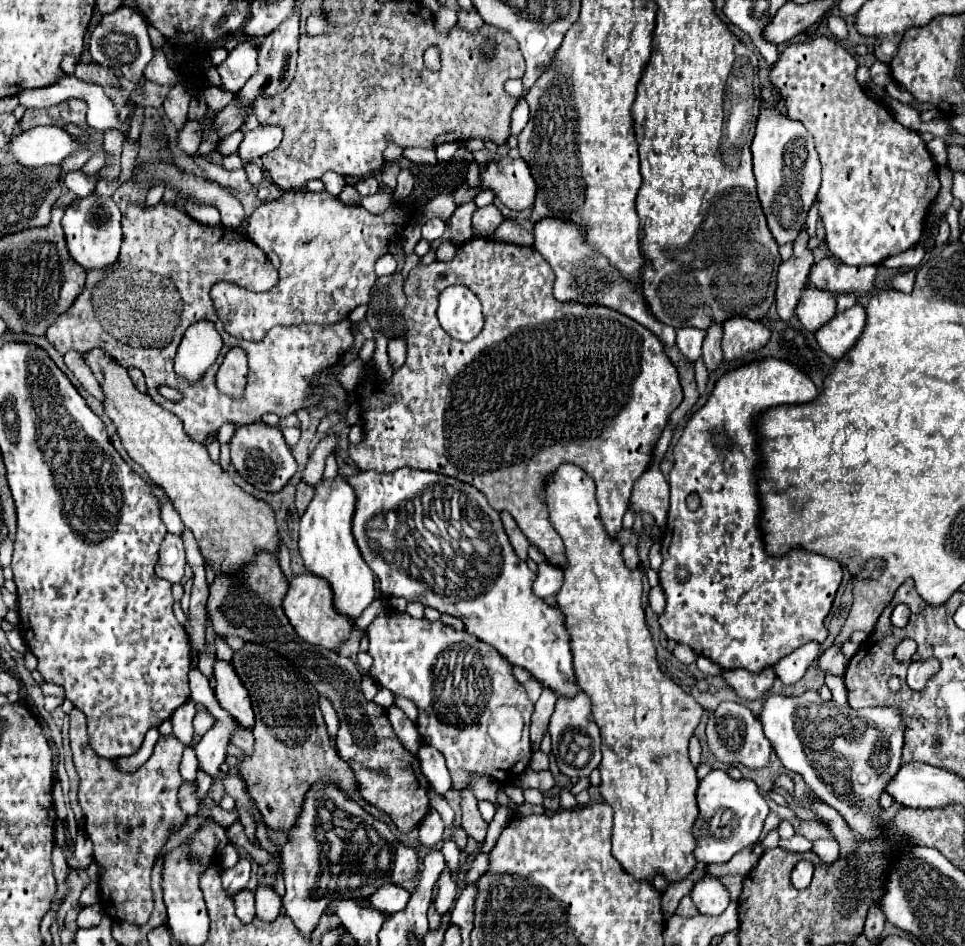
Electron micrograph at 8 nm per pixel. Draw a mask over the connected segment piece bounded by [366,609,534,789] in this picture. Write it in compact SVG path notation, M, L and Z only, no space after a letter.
M386 609L374 617L366 629L366 637L370 639L368 653L374 659L370 677L394 695L416 703L420 711L416 721L418 733L424 743L442 751L454 789L466 787L470 771L488 775L498 783L508 783L522 775L532 757L530 717L534 713L534 705L526 697L524 685L516 681L512 665L492 645L486 645L466 631L456 631L442 621L428 621L426 617L414 619L406 611L400 613L396 609Z

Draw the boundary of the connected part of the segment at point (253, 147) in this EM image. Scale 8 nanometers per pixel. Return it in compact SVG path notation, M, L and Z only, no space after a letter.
M260 125L244 135L244 141L240 145L238 155L244 163L250 163L264 153L274 151L282 141L282 129L278 125Z

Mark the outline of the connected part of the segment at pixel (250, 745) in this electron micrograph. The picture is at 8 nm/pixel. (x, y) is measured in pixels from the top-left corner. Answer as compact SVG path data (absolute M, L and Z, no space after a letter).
M236 733L232 739L234 739L232 743L234 743L236 747L240 747L246 755L254 751L254 735L252 735L252 733Z

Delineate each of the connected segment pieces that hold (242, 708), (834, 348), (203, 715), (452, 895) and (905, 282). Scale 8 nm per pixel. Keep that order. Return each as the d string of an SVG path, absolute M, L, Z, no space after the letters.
M216 659L214 663L214 677L216 677L216 699L218 703L244 727L254 725L254 711L250 695L246 693L246 687L242 685L242 679L238 673L234 673L232 661Z
M856 303L844 313L836 313L830 323L816 331L816 341L834 359L844 357L860 339L866 325L866 309Z
M198 711L196 713L196 717L194 717L194 731L196 731L196 735L204 735L208 729L210 729L210 725L212 725L212 715L208 713L208 711Z
M448 871L442 873L442 877L440 877L440 881L436 885L438 885L438 893L434 897L434 907L436 907L436 911L440 915L444 915L446 911L452 909L452 905L456 901L456 895L458 895L458 887L452 881L452 877L450 877Z
M914 269L904 271L904 273L896 273L896 275L892 277L892 289L910 293L912 287L914 287L914 279L916 279L916 271L914 271Z

